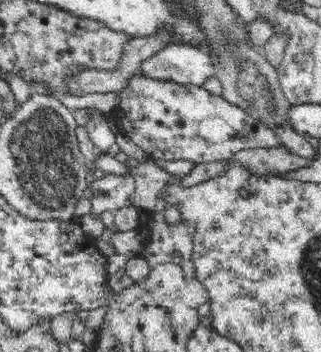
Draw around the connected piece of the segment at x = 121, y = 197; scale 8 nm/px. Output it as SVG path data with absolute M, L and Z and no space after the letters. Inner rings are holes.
M106 173L103 177L94 179L88 189L92 192L90 215L94 219L100 219L102 212L126 206L126 200L133 196L135 178L132 175Z

